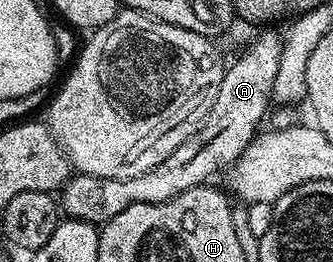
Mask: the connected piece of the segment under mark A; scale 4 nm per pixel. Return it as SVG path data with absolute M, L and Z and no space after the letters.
M267 31L264 35L259 35L247 48L243 51L243 56L236 61L235 64L228 66L224 70L221 77L221 89L217 89L217 101L213 101L213 109L209 109L209 113L205 117L205 121L191 134L189 137L185 137L185 141L181 141L181 145L177 145L177 149L173 153L169 153L169 157L165 157L165 161L161 161L161 165L153 165L153 169L145 169L145 173L141 173L137 177L129 177L128 179L102 179L101 177L93 177L92 175L81 175L78 173L72 174L71 178L63 184L61 188L61 211L64 216L72 219L80 219L86 223L93 223L96 225L102 225L107 223L113 217L117 217L117 213L121 213L125 209L129 209L129 205L134 203L164 203L169 201L173 197L177 197L177 193L185 193L185 189L193 189L194 187L204 186L208 181L214 177L218 171L226 172L238 159L241 157L241 153L245 153L245 149L251 142L254 141L257 132L260 130L259 122L263 119L263 114L267 111L267 106L272 106L273 103L273 81L277 81L277 65L280 64L281 49L283 48L283 40L280 32Z

